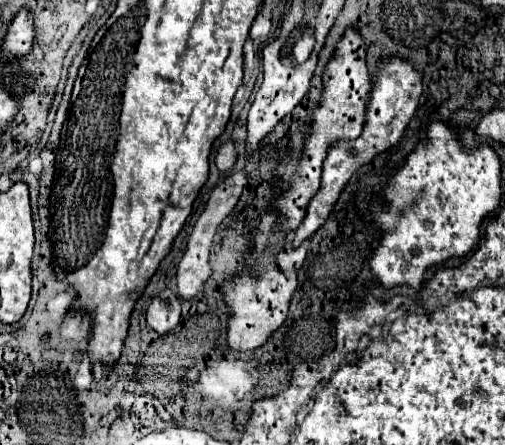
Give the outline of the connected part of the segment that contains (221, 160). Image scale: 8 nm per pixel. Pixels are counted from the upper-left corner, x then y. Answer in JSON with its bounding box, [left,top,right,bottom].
[215,140,237,172]

